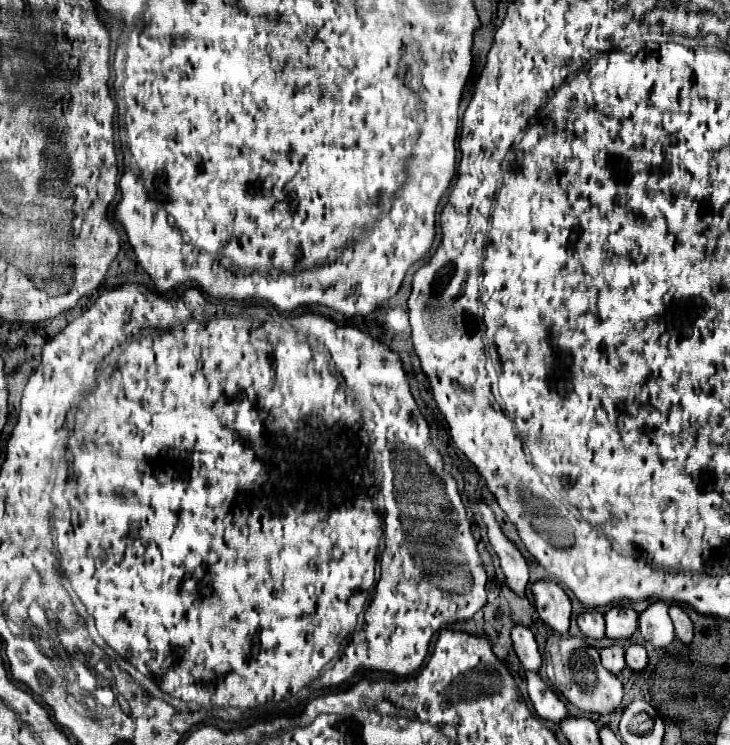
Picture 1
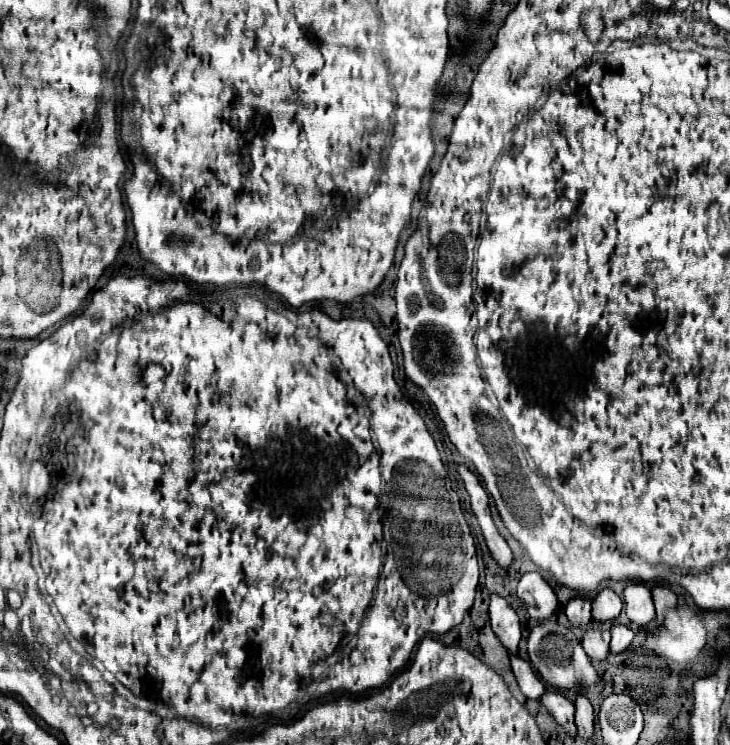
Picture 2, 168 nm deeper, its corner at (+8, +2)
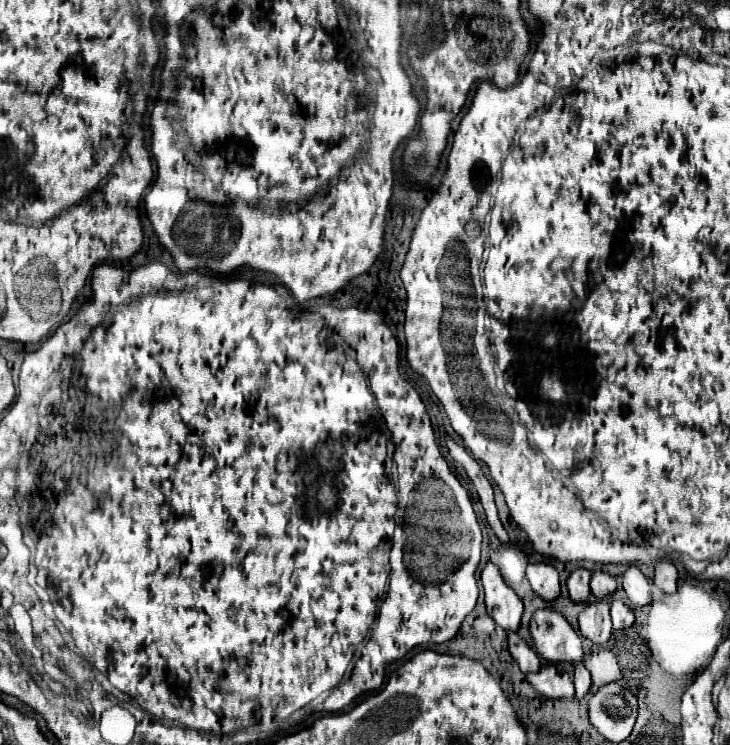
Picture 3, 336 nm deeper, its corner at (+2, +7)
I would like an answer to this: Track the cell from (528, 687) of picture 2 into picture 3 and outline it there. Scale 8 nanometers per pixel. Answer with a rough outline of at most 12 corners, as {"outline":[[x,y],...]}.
{"outline":[[508,633],[510,655],[522,673],[540,669],[536,651],[518,633]]}

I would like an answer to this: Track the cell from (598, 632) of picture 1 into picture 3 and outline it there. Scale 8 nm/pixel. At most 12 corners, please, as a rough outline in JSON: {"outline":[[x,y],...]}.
{"outline":[[574,569],[566,579],[572,601],[590,595],[590,571]]}

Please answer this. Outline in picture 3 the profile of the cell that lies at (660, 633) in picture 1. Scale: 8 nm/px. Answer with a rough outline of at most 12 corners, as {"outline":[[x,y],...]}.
{"outline":[[628,565],[622,587],[630,605],[650,603],[650,581],[636,565]]}

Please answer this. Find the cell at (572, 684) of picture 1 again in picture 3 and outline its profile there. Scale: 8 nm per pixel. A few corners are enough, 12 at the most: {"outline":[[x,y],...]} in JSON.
{"outline":[[538,609],[530,619],[536,651],[548,663],[584,657],[562,613]]}

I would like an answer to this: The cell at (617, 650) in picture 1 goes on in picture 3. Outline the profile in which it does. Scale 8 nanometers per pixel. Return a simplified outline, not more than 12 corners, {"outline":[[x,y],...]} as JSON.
{"outline":[[594,599],[578,615],[580,633],[602,645],[612,635],[610,603]]}

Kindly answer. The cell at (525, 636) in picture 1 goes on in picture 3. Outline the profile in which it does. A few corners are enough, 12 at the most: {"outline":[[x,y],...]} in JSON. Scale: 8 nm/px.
{"outline":[[498,565],[482,569],[488,615],[518,631],[520,597],[504,583]]}

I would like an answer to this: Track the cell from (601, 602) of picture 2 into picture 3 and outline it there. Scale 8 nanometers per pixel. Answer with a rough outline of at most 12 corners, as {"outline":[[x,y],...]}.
{"outline":[[604,571],[592,573],[590,591],[604,597],[616,589],[616,579]]}

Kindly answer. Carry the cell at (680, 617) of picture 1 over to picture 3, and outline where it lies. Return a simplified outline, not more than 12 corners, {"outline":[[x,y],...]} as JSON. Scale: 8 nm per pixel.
{"outline":[[670,561],[654,567],[654,585],[664,593],[676,589],[676,567]]}

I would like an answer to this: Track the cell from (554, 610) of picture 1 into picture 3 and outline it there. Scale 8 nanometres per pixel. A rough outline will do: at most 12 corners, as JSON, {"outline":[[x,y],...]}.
{"outline":[[530,563],[526,577],[544,601],[560,595],[552,563]]}

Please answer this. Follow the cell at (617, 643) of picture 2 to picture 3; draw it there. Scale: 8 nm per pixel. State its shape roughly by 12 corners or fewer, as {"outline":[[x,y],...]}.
{"outline":[[612,601],[610,615],[614,629],[628,629],[634,613],[626,603]]}

